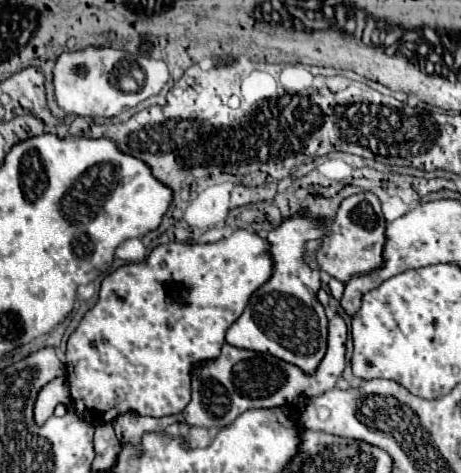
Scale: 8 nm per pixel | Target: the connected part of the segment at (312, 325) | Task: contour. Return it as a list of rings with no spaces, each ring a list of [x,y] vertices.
[[[299,215],[283,221],[269,233],[267,241],[273,257],[273,275],[251,295],[243,315],[227,331],[229,345],[275,355],[287,363],[295,363],[307,373],[315,371],[327,349],[327,317],[323,305],[317,301],[317,291],[321,287],[319,273],[307,267],[303,253],[307,241],[319,241],[325,233],[327,229],[321,223]]]

